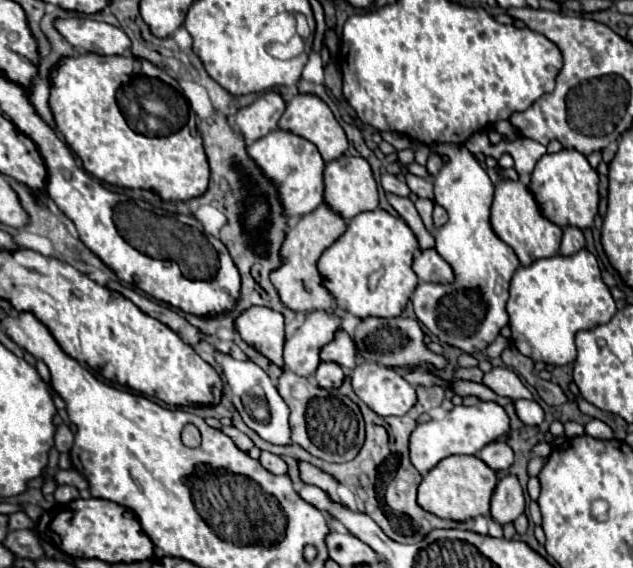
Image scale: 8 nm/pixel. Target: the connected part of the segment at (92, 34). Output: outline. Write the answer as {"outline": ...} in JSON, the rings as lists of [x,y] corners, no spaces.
{"outline":[[[72,16],[72,18],[56,18],[54,28],[72,46],[84,52],[108,56],[108,54],[124,54],[130,48],[130,38],[124,34],[124,30],[106,22]]]}

